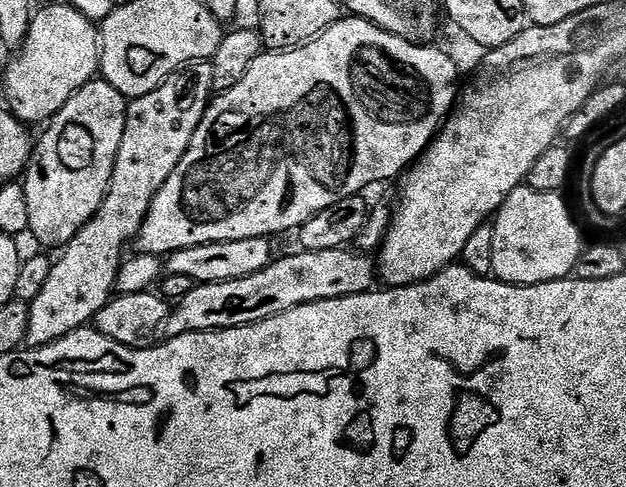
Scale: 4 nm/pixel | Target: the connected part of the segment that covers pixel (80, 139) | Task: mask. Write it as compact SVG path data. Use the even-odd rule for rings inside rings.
M92 79L79 93L59 109L56 117L44 128L45 131L35 143L35 150L29 159L29 165L23 172L23 186L27 193L28 234L34 235L45 247L63 249L74 237L99 213L99 205L109 192L119 145L123 145L123 129L127 125L129 103L125 95L115 89L106 79Z

